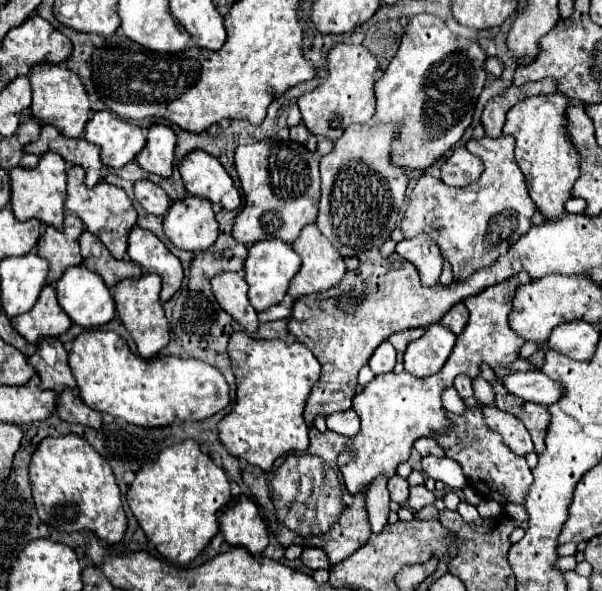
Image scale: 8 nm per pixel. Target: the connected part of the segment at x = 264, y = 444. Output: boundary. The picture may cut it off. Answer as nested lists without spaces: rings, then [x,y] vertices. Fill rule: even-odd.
[[[244,331],[232,333],[228,343],[228,355],[232,363],[232,371],[236,377],[236,403],[232,413],[228,413],[218,423],[218,439],[226,447],[232,457],[246,459],[250,465],[256,465],[264,471],[272,469],[272,463],[288,453],[288,451],[306,451],[308,449],[308,425],[302,417],[304,401],[318,381],[320,363],[306,349],[306,345],[298,341],[282,341],[282,339],[252,339]]]

